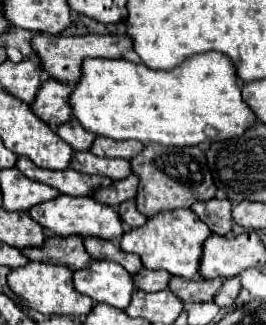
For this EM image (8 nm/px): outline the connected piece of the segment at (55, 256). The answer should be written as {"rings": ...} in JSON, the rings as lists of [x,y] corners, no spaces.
{"rings":[[[48,235],[42,247],[22,249],[22,255],[26,255],[30,261],[66,265],[72,271],[84,269],[92,261],[84,249],[82,237],[78,237],[78,235],[70,235],[70,237]]]}

